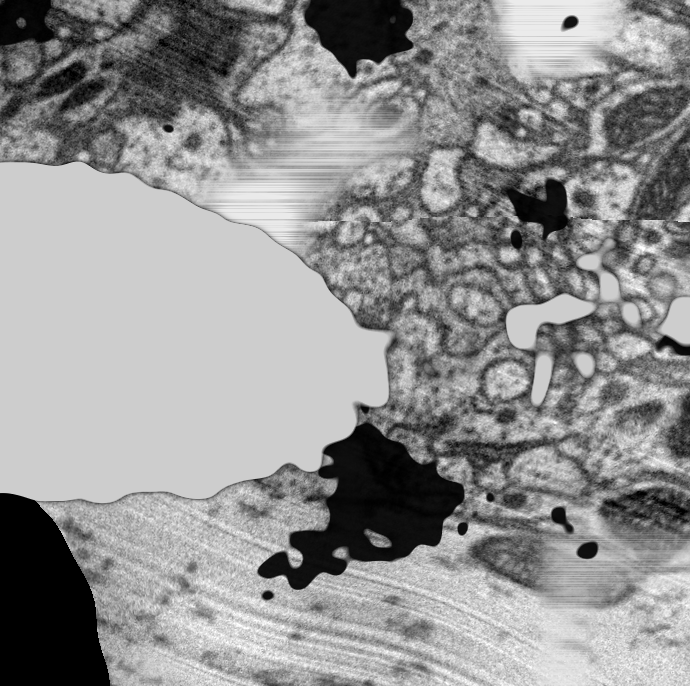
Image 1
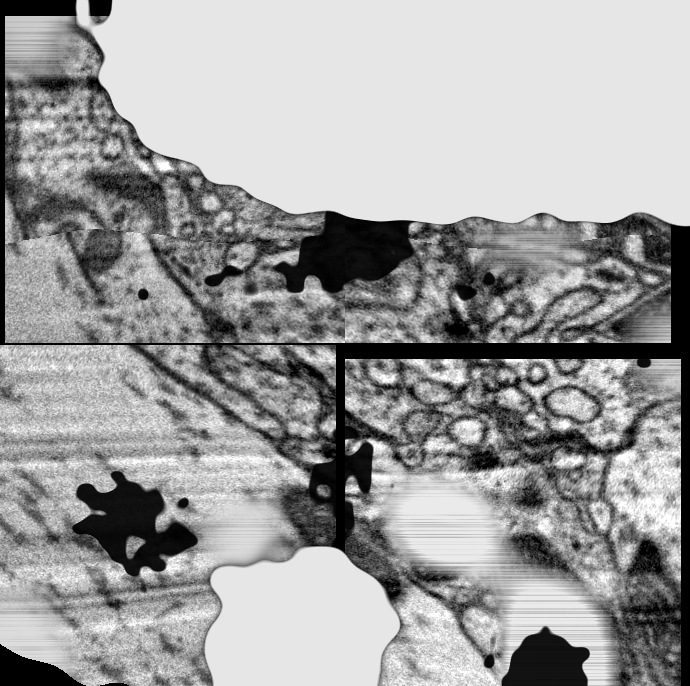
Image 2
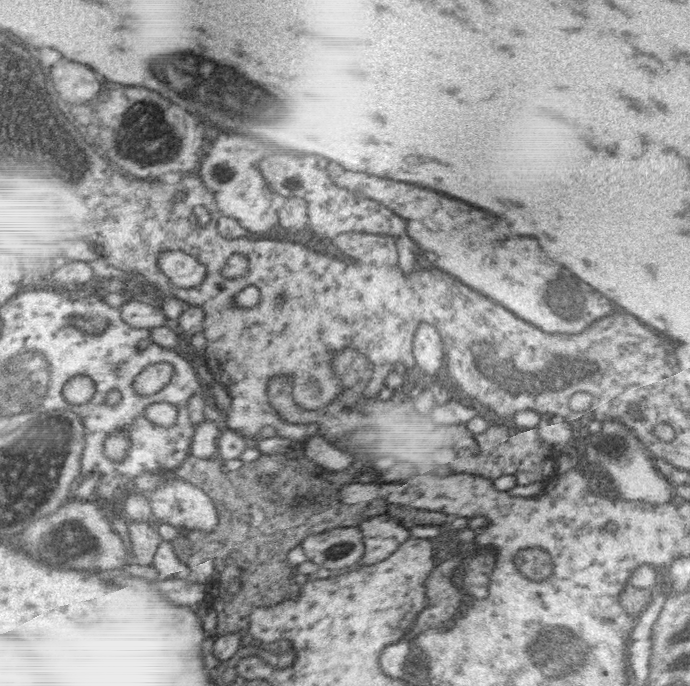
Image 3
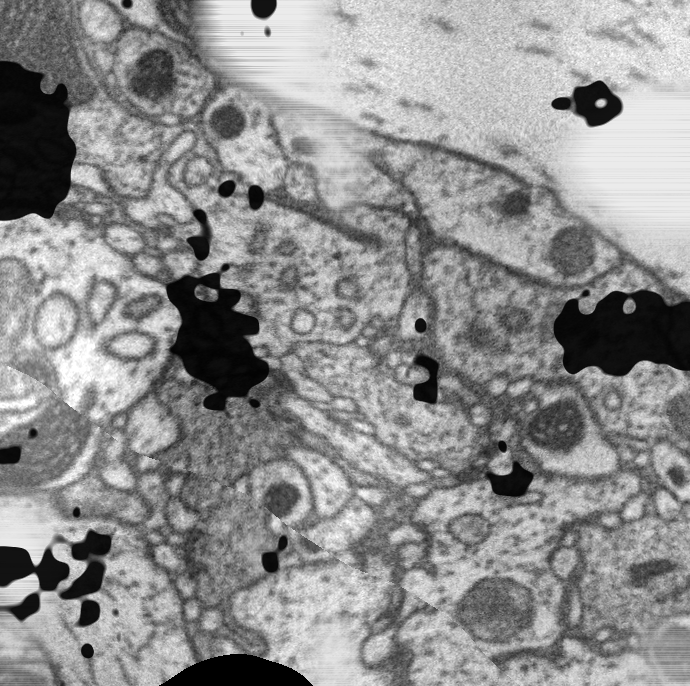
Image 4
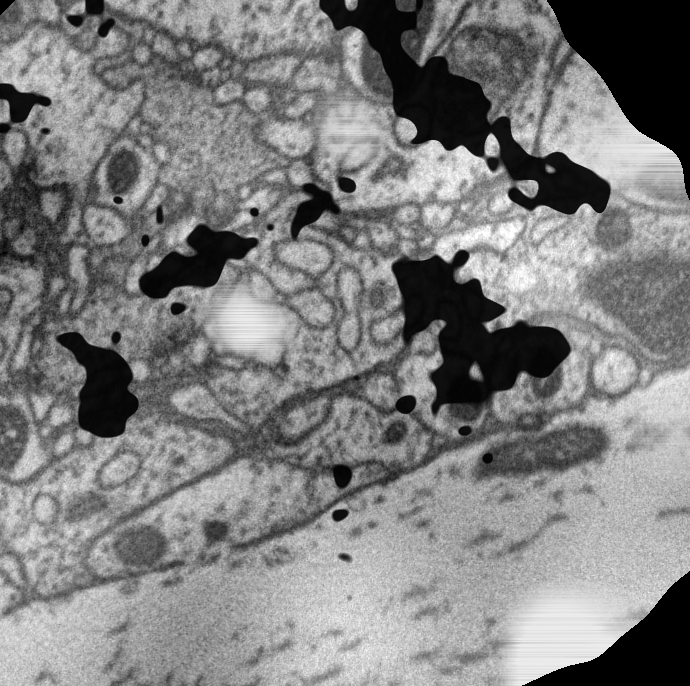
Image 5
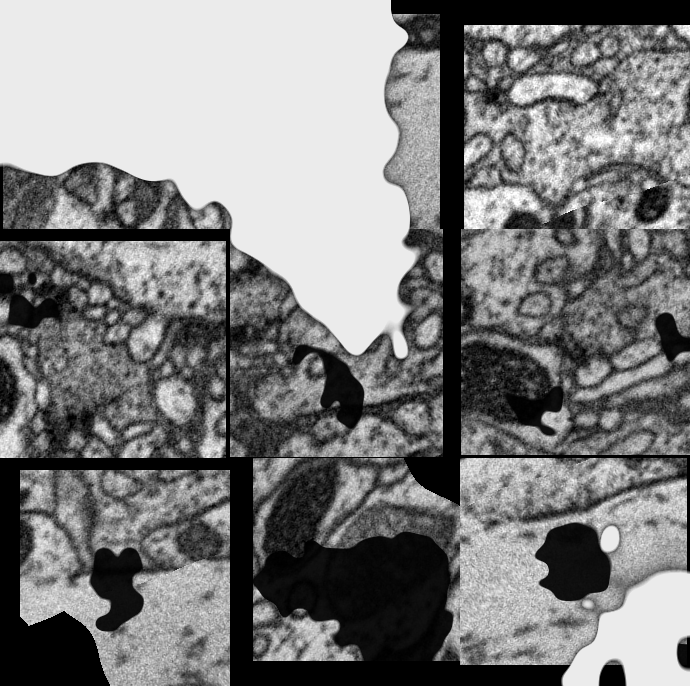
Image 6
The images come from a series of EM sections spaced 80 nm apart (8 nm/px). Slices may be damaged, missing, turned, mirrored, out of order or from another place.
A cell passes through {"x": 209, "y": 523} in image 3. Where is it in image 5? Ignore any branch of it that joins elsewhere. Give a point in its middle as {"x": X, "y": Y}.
{"x": 292, "y": 138}

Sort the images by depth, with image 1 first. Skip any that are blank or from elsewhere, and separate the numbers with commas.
1, 2, 3, 4, 5, 6

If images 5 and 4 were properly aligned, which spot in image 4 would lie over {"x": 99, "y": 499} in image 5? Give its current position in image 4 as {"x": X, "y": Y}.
{"x": 549, "y": 308}

